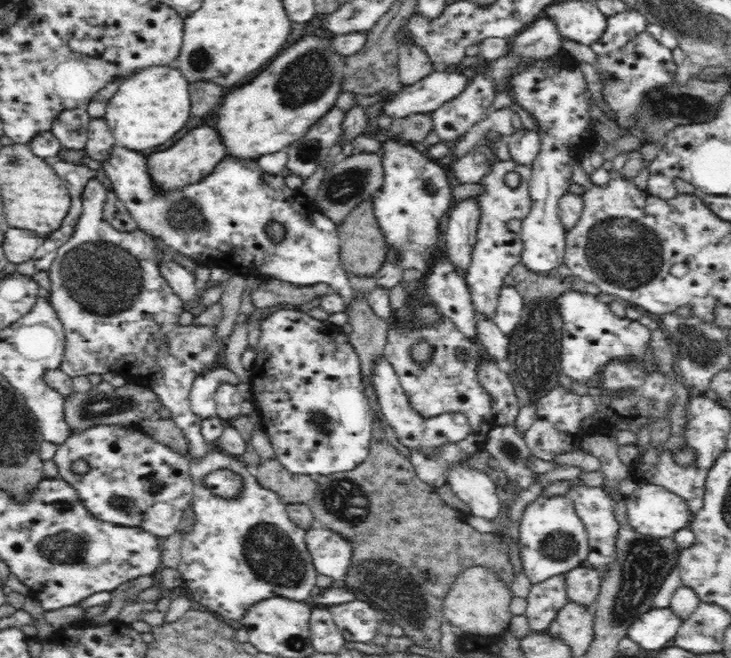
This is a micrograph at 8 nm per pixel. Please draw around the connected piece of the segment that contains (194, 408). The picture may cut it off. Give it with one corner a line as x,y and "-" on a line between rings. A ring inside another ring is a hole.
220,364
213,371
206,371
199,375
192,384
189,394
191,411
200,419
216,418
218,411
216,408
215,394
220,383
238,384
238,377

